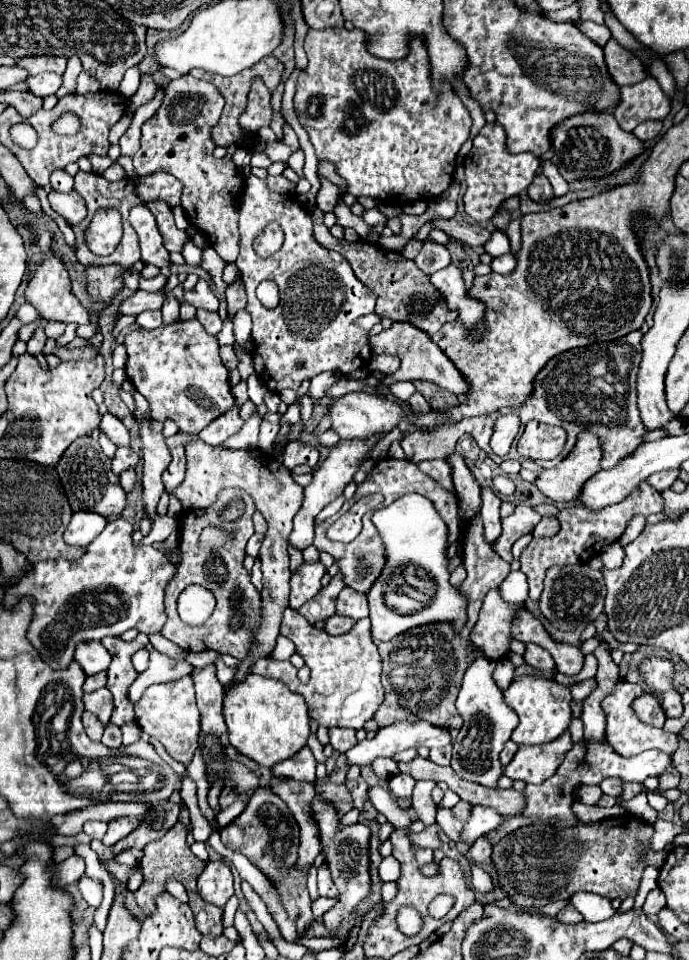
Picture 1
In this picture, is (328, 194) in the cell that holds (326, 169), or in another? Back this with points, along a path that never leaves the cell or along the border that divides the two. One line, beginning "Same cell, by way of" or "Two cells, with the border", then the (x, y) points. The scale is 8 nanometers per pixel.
Two cells, with the border (319, 175), (326, 177), (326, 180), (332, 181), (335, 185), (338, 185), (338, 188), (341, 188), (341, 191), (344, 194)

